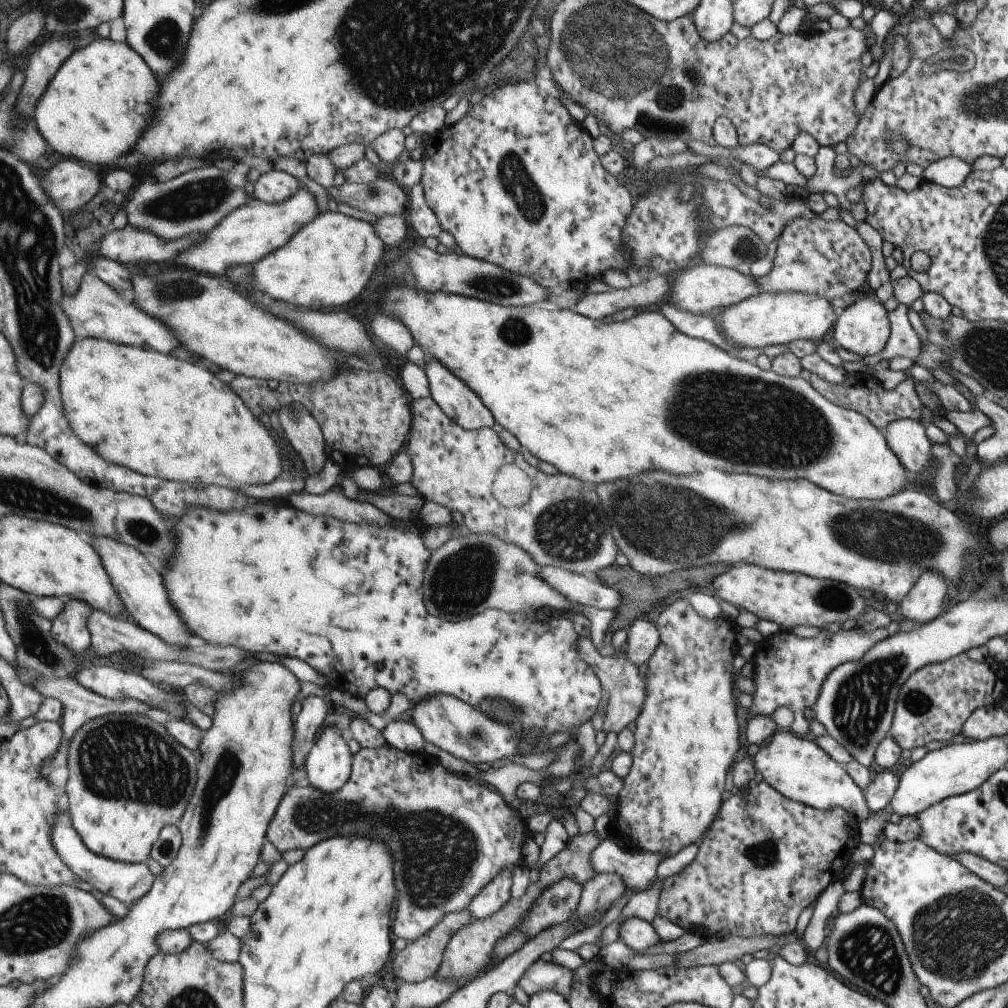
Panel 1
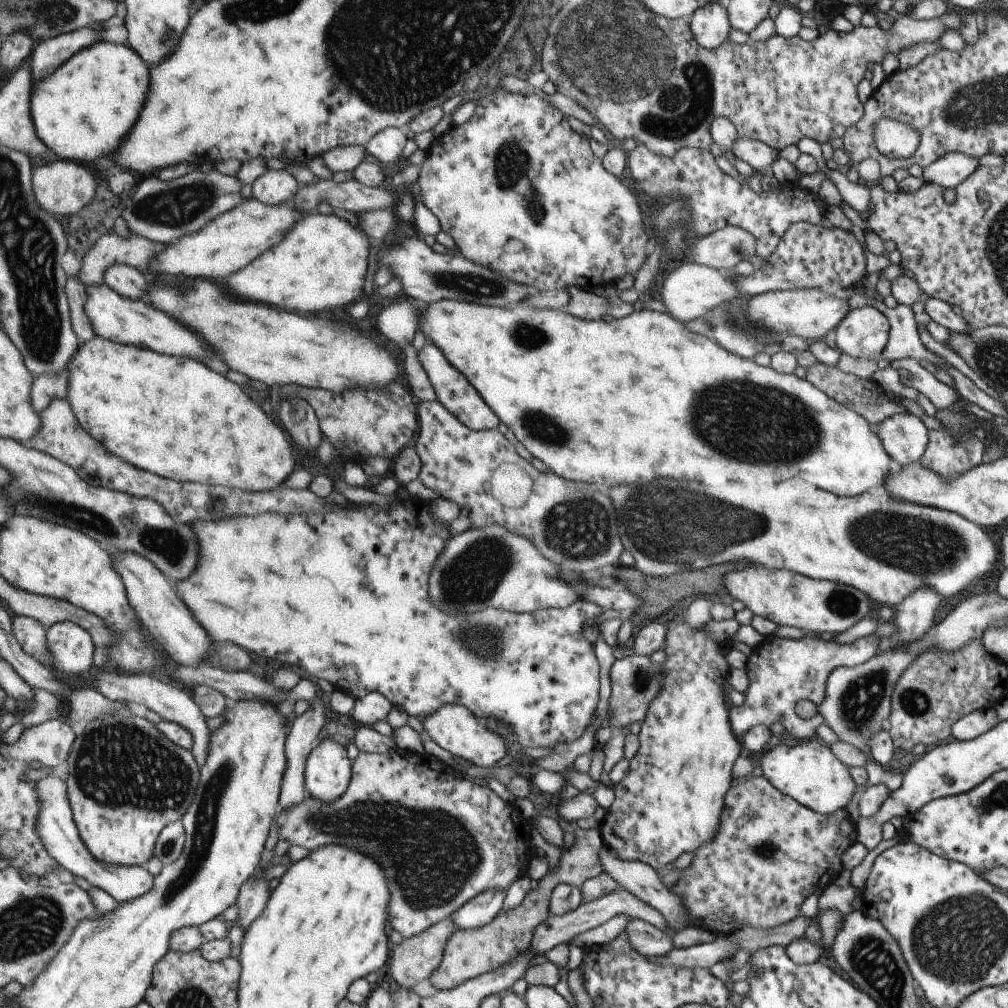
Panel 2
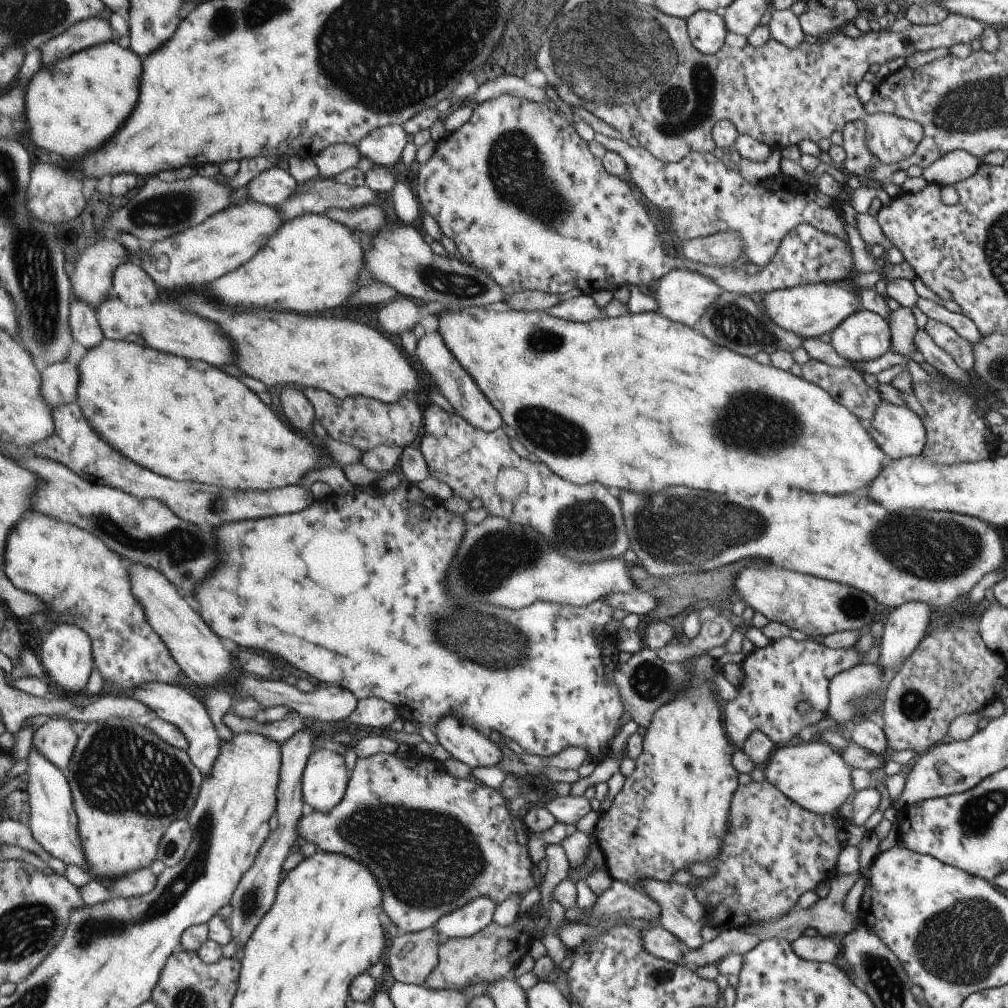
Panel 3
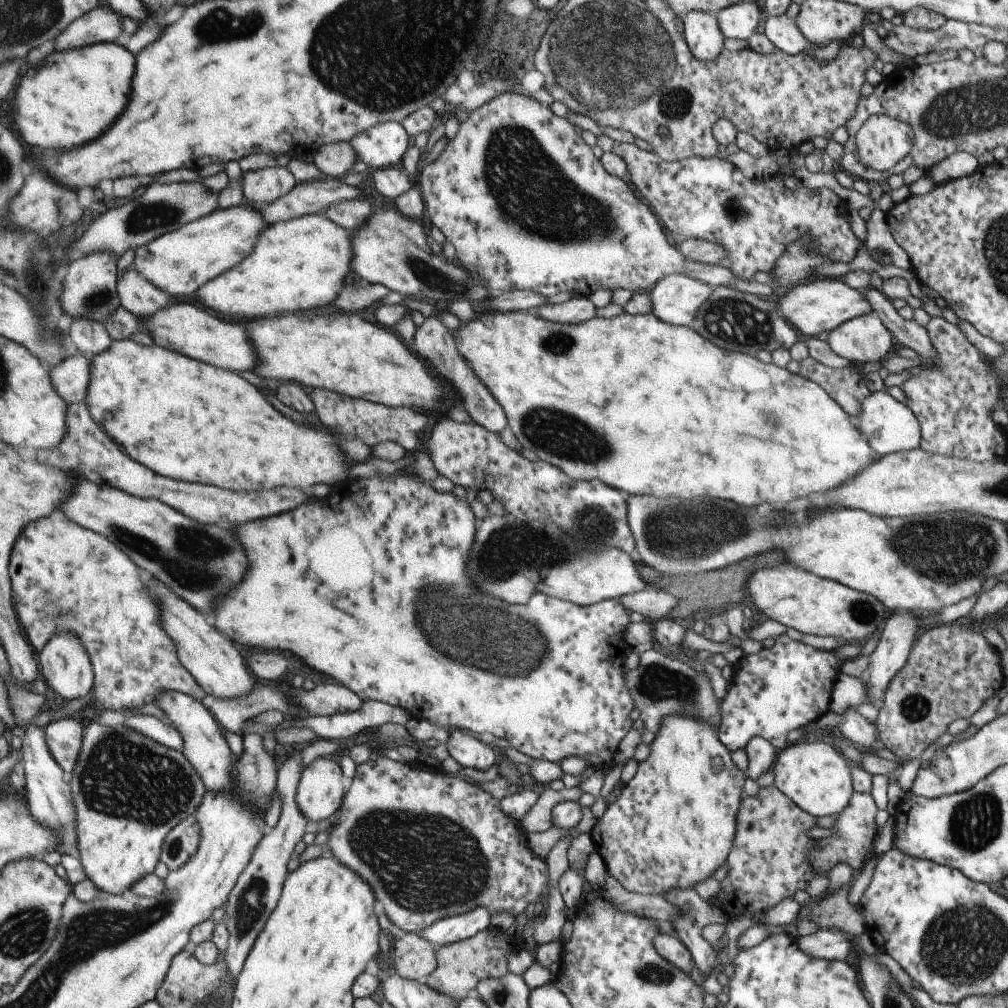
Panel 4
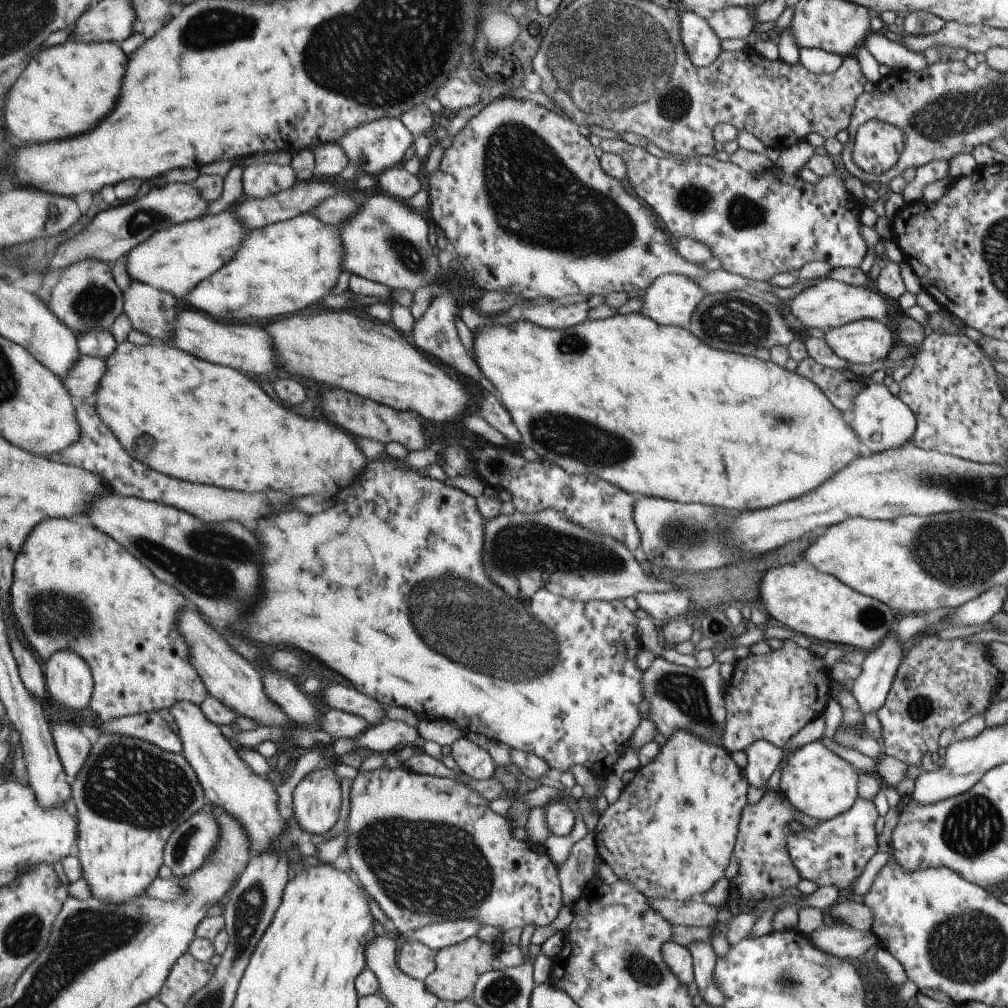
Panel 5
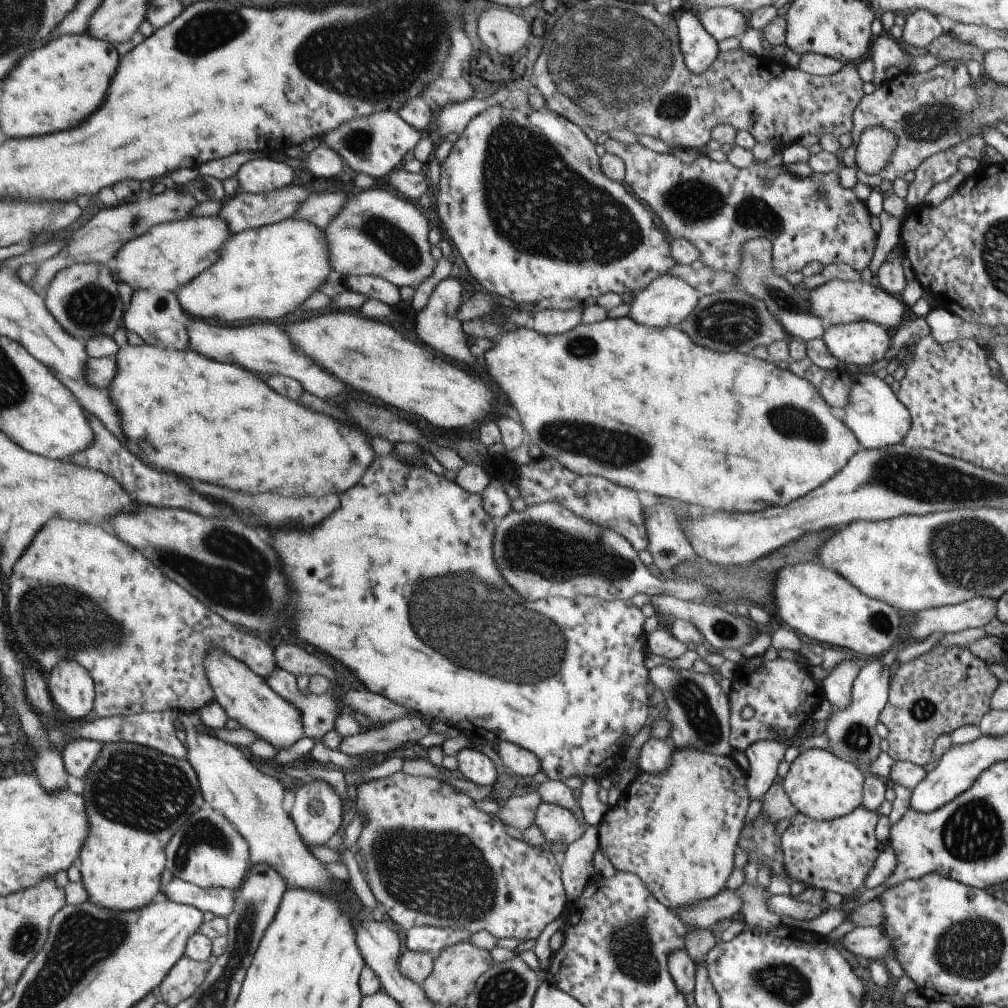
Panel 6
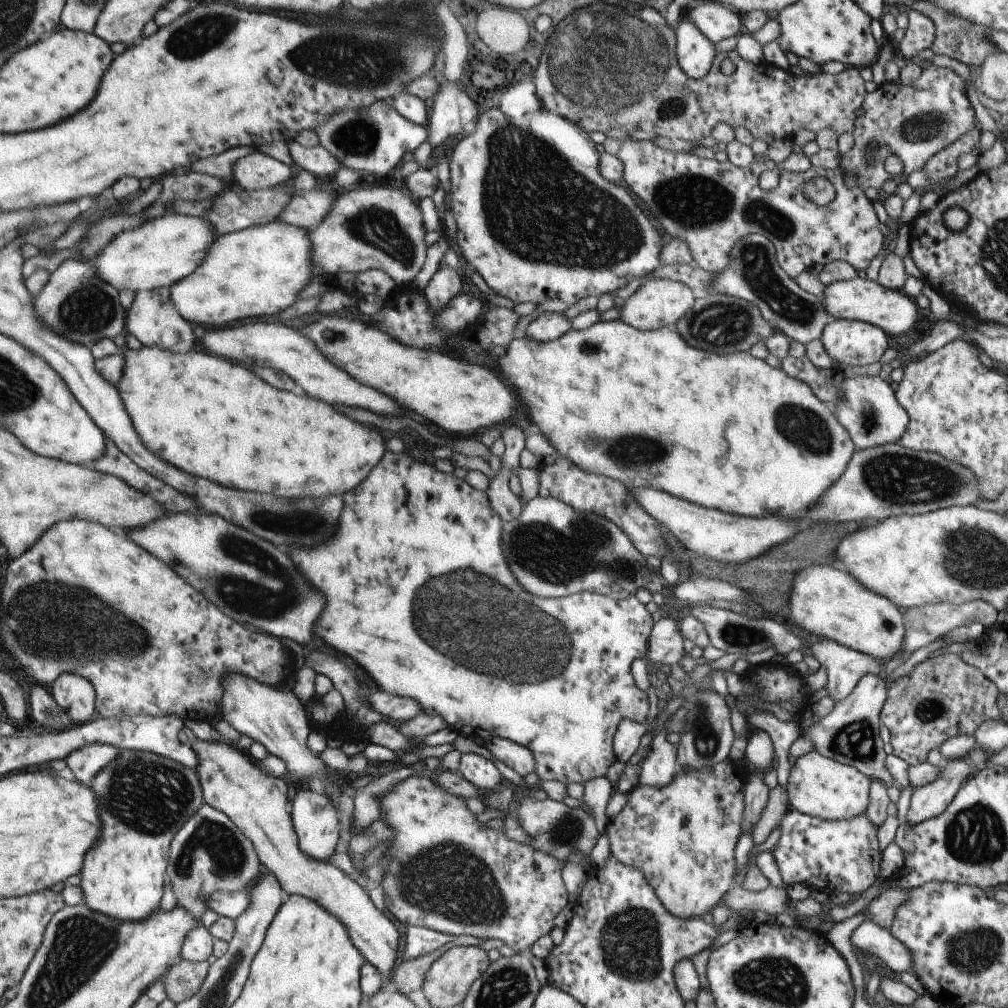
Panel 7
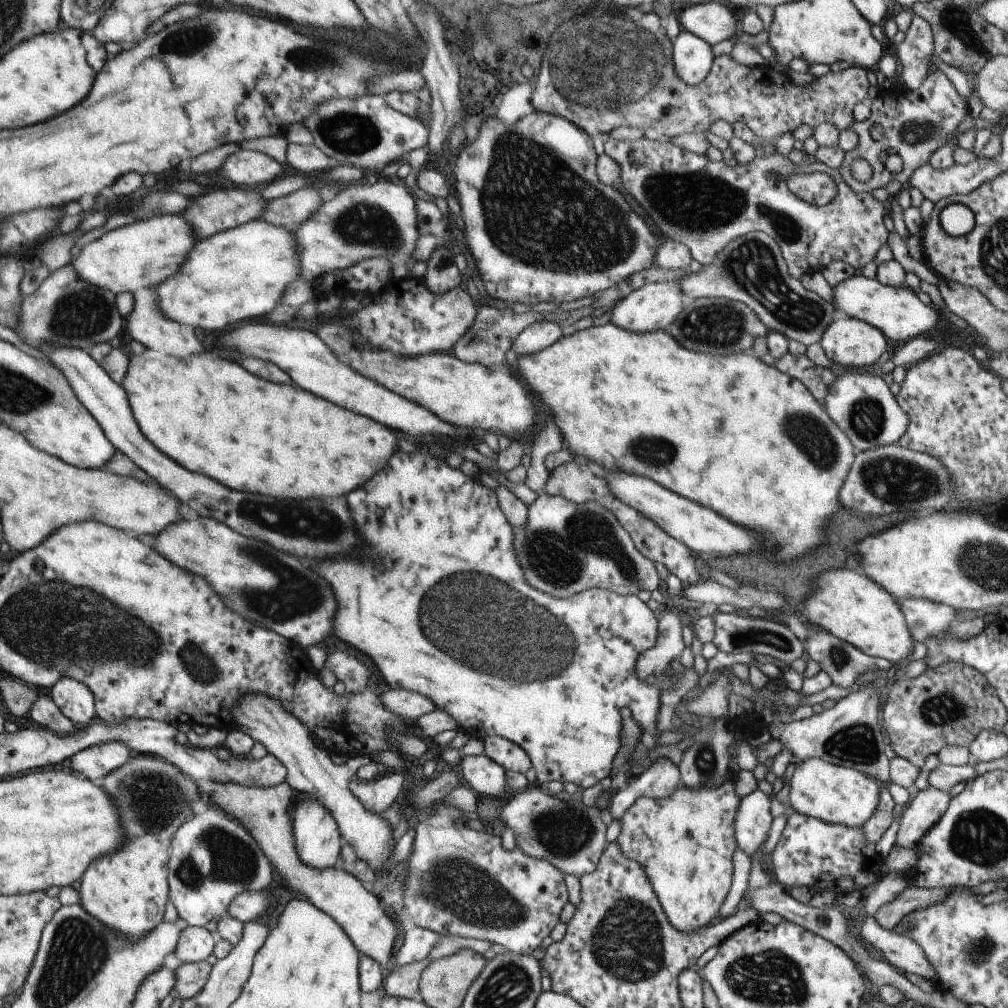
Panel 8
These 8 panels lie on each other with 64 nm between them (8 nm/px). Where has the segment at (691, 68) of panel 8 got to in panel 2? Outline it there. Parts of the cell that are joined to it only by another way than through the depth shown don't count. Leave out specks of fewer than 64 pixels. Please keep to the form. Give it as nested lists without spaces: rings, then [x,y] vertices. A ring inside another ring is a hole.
[[[711,1],[699,7],[687,19],[695,42],[703,48],[716,49],[727,39],[730,29],[728,14],[723,2]]]

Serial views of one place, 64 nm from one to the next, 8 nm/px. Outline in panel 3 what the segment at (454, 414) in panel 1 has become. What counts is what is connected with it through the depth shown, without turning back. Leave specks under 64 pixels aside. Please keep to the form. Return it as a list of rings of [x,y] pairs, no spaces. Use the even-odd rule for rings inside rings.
[[[438,331],[430,334],[424,334],[423,338],[417,342],[415,348],[415,358],[419,360],[419,364],[423,366],[423,370],[427,372],[427,376],[431,378],[433,386],[439,390],[439,394],[447,400],[447,404],[453,408],[455,414],[459,415],[467,424],[473,428],[482,431],[494,431],[501,428],[501,418],[495,412],[495,408],[481,396],[481,392],[477,390],[475,382],[467,376],[467,372],[453,360],[453,356],[447,352],[447,348],[443,346]]]

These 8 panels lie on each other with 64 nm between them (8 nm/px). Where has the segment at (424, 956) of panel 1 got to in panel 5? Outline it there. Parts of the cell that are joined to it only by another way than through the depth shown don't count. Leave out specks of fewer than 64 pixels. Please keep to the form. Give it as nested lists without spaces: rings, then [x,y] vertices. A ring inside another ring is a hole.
[[[404,941],[396,950],[395,964],[407,976],[422,981],[434,969],[434,953],[417,941]]]

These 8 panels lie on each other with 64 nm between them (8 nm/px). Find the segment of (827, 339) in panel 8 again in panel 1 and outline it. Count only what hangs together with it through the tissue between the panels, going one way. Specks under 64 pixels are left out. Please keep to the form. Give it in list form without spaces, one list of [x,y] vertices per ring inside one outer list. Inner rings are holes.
[[[855,295],[855,300],[836,316],[829,336],[845,351],[848,350],[861,357],[877,356],[883,350],[890,335],[887,313],[877,298]]]

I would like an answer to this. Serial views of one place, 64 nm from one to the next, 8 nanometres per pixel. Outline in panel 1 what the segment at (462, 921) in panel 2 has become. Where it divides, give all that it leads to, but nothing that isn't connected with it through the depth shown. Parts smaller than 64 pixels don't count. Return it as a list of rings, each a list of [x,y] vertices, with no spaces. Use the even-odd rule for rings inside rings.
[[[501,869],[494,879],[491,879],[468,904],[467,909],[472,921],[489,916],[495,912],[509,896],[511,888],[511,871]]]

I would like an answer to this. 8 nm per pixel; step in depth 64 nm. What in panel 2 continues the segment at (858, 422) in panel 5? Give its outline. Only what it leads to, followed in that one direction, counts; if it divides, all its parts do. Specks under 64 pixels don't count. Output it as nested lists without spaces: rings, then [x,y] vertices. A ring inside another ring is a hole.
[[[909,412],[899,413],[883,419],[879,425],[881,427],[879,432],[876,432],[876,435],[879,437],[885,452],[890,456],[895,467],[901,468],[920,460],[928,443],[928,429],[917,416]]]

